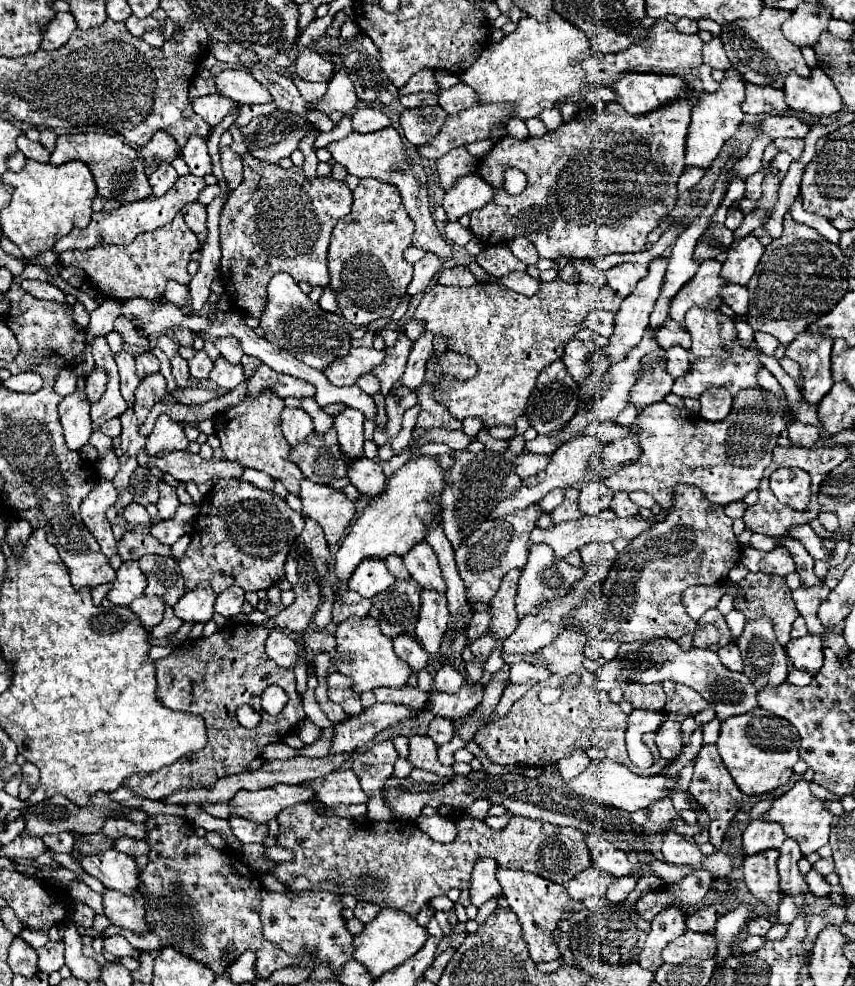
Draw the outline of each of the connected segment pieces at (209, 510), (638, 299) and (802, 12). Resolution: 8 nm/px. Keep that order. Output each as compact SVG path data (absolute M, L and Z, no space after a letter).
M219 479L213 489L203 497L199 505L199 513L191 531L191 545L185 555L179 559L181 575L185 579L185 589L193 589L201 581L209 581L213 591L219 595L225 587L237 585L243 591L261 591L275 585L285 577L285 559L291 543L301 533L303 519L297 511L293 511L287 501L283 501L273 491L261 491L253 483L241 479Z
M653 259L649 263L649 273L647 277L643 277L637 287L629 293L629 297L623 299L621 303L621 309L617 311L615 315L615 331L613 335L609 337L609 345L601 349L601 353L609 359L609 363L617 363L621 359L625 359L629 355L629 351L633 347L637 347L637 343L641 341L645 329L649 327L649 315L655 307L655 301L657 301L657 295L661 293L661 287L663 287L663 277L665 277L665 271L667 271L667 261L665 259Z
M803 3L783 23L783 35L797 47L815 47L819 35L827 31L831 15L819 3Z

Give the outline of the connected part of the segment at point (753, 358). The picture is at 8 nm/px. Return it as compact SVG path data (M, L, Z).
M735 339L731 345L729 345L729 363L725 363L723 359L697 359L689 373L683 377L683 379L677 379L675 385L673 385L673 393L679 395L679 397L693 397L693 399L699 399L699 395L711 387L723 387L727 389L731 395L737 395L737 391L741 389L749 389L749 387L757 387L757 379L755 379L755 373L757 369L761 367L759 359L759 349L757 345L753 345L753 349L747 349L741 345L739 339Z

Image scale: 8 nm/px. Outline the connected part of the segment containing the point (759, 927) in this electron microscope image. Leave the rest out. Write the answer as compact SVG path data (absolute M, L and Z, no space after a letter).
M755 917L755 919L751 919L751 923L747 923L745 933L749 933L749 935L761 935L763 937L769 929L771 929L771 923L767 919Z

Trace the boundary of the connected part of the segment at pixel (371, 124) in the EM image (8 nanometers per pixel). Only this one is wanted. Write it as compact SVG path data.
M357 109L353 111L353 129L359 133L373 133L391 125L391 119L377 109Z

